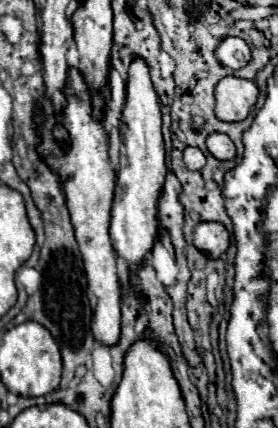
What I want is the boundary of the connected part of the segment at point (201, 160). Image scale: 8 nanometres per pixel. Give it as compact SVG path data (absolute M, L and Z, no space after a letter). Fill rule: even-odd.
M185 148L183 160L185 160L185 166L189 170L201 170L205 166L205 156L199 148Z

